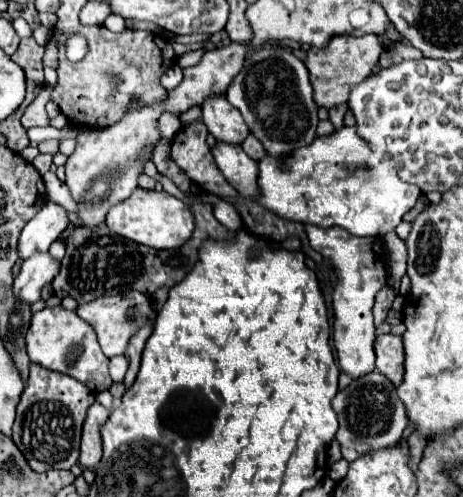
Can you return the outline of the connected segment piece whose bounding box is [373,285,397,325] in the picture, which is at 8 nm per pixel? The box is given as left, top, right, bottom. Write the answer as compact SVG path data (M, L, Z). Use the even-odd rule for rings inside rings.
M385 285L385 287L377 293L377 297L375 297L375 307L373 307L375 325L379 325L379 323L385 321L389 309L391 309L391 303L393 303L393 299L395 299L395 295L397 295L397 293L395 293L395 289L393 289L391 285Z

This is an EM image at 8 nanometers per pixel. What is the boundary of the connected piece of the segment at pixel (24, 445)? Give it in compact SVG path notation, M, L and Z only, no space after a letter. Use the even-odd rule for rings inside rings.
M31 363L31 375L25 391L21 393L17 415L13 423L13 441L29 463L29 457L47 463L53 469L71 469L79 459L81 425L85 421L87 407L95 401L95 395L77 379L53 373L37 363Z

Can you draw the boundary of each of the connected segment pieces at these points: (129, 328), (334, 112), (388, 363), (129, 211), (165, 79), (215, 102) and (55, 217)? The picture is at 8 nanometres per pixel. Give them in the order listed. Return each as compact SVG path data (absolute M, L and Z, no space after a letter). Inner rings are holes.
M131 291L127 295L115 295L115 297L99 297L93 299L89 303L83 303L77 307L77 315L87 321L95 335L97 341L101 345L101 351L107 357L115 357L115 355L123 355L125 347L129 343L129 339L145 325L151 325L155 321L155 311L151 307L151 301L147 295L139 293L139 291Z
M345 103L329 109L329 121L331 121L337 129L343 127L343 115L345 115L345 111L347 111L347 105L345 105Z
M379 335L375 339L377 371L383 373L395 387L403 379L403 341L397 335Z
M137 187L125 201L113 205L105 223L113 233L153 249L177 249L191 237L193 231L193 215L181 199L165 191L149 191L141 187Z
M171 65L171 67L161 75L161 85L163 85L165 89L169 89L169 91L175 89L181 81L183 81L183 71L179 65Z
M211 95L203 101L201 121L217 141L243 143L249 127L241 113L227 101L225 95Z
M47 201L47 205L37 213L35 219L31 219L29 225L23 227L17 253L19 259L25 261L35 253L47 253L49 245L59 239L63 229L67 227L69 219L61 205Z

